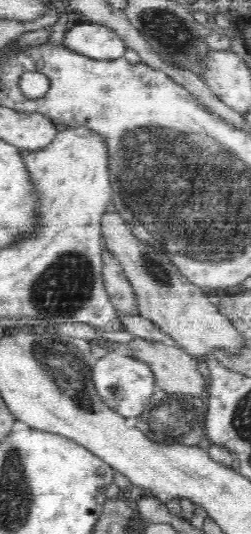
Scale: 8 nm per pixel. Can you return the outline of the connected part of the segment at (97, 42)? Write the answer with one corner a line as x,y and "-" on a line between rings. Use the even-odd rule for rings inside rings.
91,22
75,24
64,35
62,47
97,61
123,58
128,48
115,31

